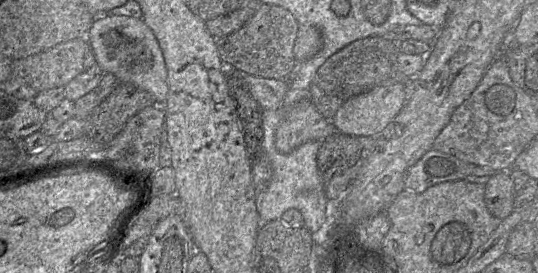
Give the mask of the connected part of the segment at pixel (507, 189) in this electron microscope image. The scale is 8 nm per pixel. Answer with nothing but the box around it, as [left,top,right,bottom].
[485,171,515,220]

